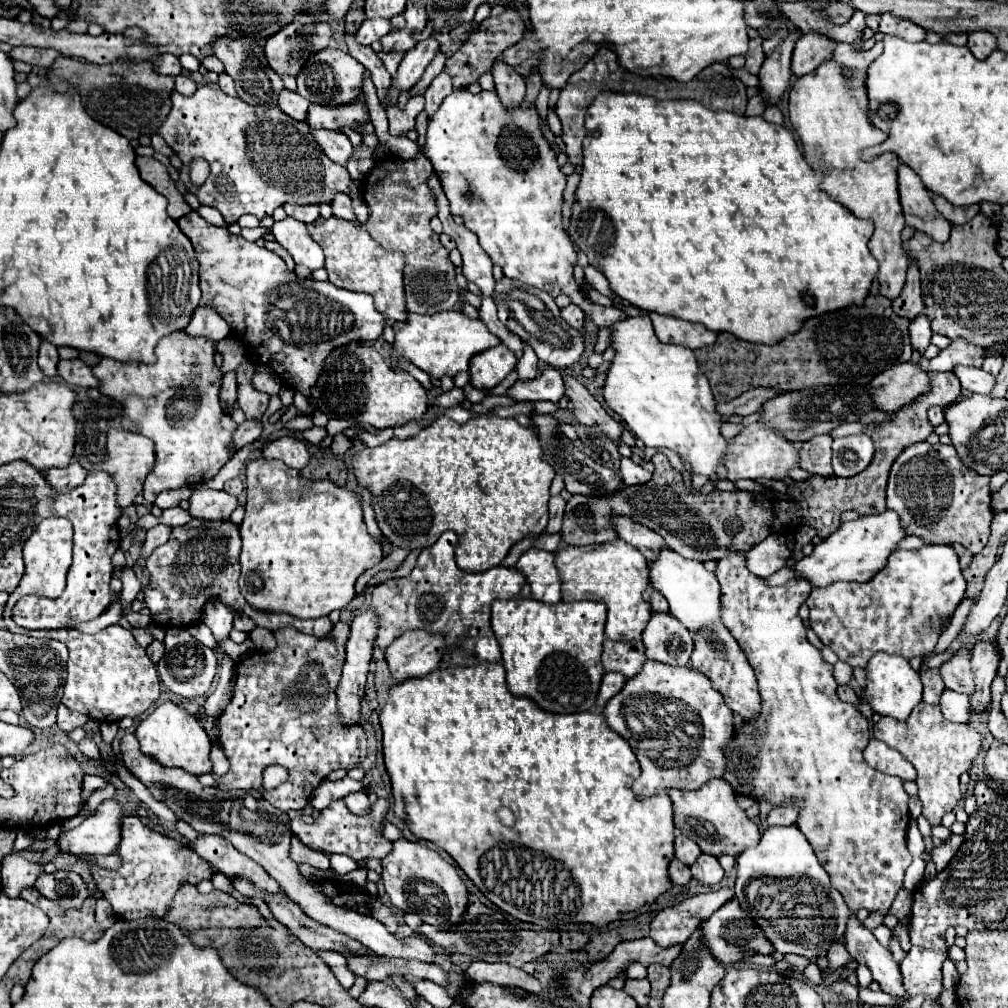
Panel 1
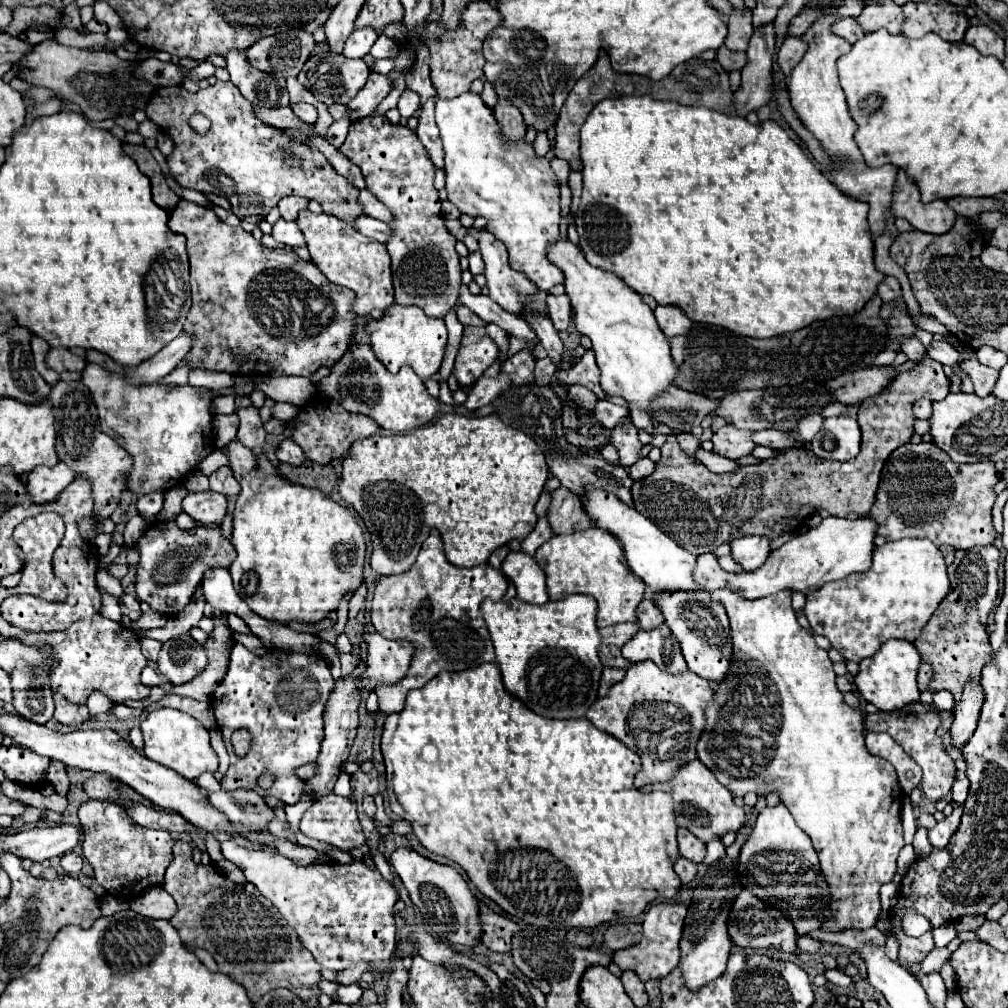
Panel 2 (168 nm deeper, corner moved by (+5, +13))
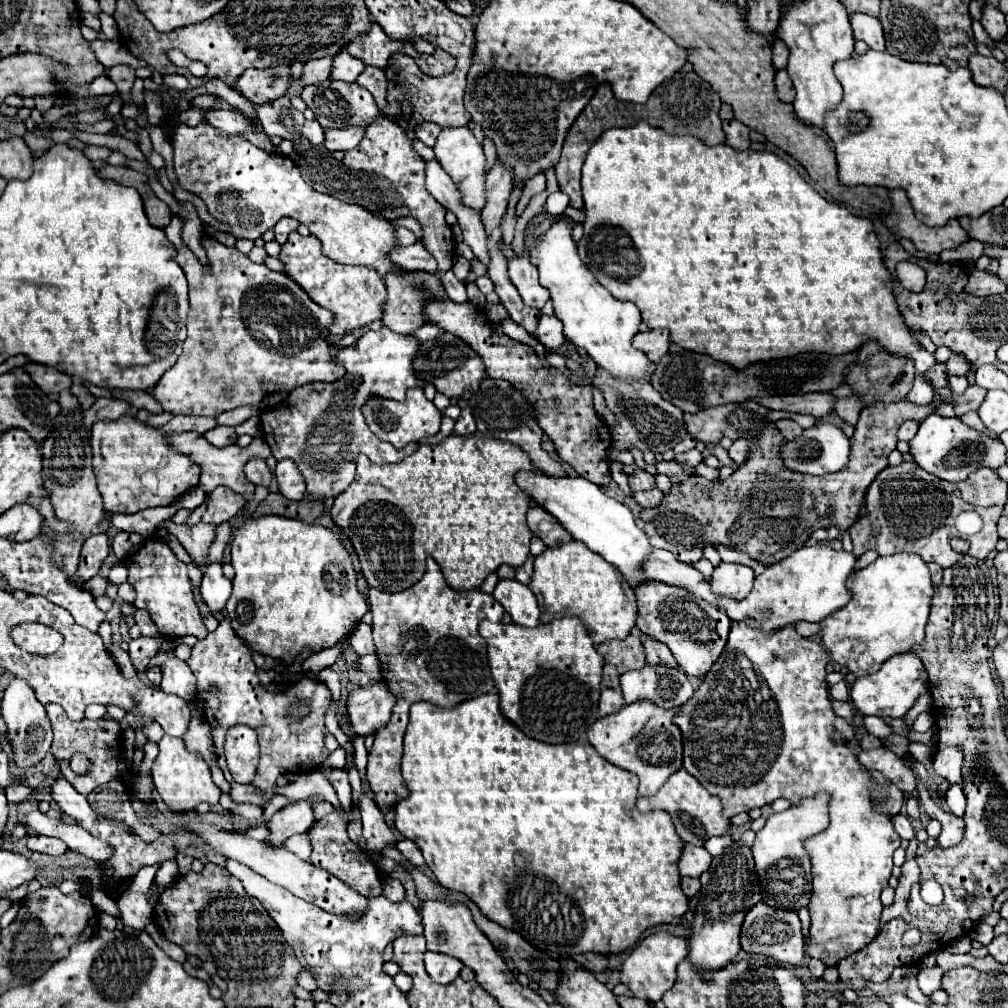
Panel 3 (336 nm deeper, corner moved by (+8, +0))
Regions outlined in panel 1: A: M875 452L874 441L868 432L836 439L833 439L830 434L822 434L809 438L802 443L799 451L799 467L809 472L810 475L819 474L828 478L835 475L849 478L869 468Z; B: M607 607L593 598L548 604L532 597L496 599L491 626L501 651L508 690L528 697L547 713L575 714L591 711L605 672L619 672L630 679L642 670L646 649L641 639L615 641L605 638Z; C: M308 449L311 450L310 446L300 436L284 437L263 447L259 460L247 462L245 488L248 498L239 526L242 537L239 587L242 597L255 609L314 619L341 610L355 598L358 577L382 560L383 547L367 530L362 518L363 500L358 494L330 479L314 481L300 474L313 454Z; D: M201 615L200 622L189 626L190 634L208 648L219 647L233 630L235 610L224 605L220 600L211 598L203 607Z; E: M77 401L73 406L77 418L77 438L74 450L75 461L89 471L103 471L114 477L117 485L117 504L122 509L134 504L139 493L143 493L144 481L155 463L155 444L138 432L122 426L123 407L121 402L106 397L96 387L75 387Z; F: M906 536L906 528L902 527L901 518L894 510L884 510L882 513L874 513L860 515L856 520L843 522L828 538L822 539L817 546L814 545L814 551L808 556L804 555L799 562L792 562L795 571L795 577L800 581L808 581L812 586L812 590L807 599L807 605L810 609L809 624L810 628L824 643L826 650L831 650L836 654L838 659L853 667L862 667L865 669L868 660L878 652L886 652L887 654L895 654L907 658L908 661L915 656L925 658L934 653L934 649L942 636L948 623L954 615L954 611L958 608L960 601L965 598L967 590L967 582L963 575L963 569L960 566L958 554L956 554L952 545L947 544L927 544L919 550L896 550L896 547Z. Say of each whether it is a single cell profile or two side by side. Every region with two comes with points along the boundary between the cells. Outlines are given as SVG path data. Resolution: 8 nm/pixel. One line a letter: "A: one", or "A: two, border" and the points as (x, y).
A: two, border (833, 439), (831, 444), (831, 465), (835, 474)
B: two, border (605, 638), (602, 642), (600, 654), (601, 666), (605, 671)
C: two, border (262, 458), (280, 459), (286, 465), (294, 467), (299, 471)
D: two, border (201, 620), (211, 632), (217, 646)
E: one
F: two, border (895, 551), (889, 555), (883, 568), (868, 581), (838, 580), (823, 586), (812, 586)

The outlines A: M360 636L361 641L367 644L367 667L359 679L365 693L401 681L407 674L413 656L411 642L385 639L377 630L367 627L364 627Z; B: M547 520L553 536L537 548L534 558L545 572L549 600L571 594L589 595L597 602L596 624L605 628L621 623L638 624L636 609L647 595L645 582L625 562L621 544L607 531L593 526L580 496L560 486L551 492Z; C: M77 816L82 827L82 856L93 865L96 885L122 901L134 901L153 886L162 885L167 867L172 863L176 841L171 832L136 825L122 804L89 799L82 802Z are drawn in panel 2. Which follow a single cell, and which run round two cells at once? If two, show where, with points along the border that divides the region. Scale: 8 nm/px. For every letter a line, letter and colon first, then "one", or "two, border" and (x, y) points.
A: one
B: two, border (592, 526), (584, 530), (554, 534)
C: one

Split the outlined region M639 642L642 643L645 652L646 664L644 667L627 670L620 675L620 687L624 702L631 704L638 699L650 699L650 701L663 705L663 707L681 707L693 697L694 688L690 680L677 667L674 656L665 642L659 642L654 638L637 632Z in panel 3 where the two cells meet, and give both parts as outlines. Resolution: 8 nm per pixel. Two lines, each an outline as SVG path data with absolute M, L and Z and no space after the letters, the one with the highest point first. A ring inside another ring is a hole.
M637 632L637 636L639 642L642 643L647 664L666 664L671 667L677 667L677 662L675 662L675 658L665 642L650 638L643 632Z
M646 663L642 668L623 672L619 678L619 689L626 704L638 699L650 699L663 707L681 707L694 694L694 688L686 676L678 667Z

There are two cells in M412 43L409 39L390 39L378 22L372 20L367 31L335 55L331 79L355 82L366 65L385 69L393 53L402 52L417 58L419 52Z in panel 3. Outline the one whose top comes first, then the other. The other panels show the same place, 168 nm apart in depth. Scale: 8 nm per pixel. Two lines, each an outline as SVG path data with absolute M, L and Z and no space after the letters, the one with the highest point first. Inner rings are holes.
M372 20L367 31L363 31L347 45L347 50L355 58L361 58L365 65L385 69L393 53L402 52L417 58L419 52L412 43L409 39L390 39L378 22Z
M345 47L339 54L335 55L331 79L355 82L364 68L366 68L365 62L361 58L355 58Z

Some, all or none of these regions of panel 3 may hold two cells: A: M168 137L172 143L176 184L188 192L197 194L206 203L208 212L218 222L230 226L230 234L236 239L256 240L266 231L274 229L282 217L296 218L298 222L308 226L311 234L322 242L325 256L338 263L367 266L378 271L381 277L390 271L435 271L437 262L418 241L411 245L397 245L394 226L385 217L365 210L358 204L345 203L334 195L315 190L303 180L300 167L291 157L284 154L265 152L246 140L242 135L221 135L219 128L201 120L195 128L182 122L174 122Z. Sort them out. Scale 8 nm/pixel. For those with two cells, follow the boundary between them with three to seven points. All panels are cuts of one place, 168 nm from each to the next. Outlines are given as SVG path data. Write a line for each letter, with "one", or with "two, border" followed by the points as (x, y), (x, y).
A: two, border (396, 245), (386, 255), (399, 268)

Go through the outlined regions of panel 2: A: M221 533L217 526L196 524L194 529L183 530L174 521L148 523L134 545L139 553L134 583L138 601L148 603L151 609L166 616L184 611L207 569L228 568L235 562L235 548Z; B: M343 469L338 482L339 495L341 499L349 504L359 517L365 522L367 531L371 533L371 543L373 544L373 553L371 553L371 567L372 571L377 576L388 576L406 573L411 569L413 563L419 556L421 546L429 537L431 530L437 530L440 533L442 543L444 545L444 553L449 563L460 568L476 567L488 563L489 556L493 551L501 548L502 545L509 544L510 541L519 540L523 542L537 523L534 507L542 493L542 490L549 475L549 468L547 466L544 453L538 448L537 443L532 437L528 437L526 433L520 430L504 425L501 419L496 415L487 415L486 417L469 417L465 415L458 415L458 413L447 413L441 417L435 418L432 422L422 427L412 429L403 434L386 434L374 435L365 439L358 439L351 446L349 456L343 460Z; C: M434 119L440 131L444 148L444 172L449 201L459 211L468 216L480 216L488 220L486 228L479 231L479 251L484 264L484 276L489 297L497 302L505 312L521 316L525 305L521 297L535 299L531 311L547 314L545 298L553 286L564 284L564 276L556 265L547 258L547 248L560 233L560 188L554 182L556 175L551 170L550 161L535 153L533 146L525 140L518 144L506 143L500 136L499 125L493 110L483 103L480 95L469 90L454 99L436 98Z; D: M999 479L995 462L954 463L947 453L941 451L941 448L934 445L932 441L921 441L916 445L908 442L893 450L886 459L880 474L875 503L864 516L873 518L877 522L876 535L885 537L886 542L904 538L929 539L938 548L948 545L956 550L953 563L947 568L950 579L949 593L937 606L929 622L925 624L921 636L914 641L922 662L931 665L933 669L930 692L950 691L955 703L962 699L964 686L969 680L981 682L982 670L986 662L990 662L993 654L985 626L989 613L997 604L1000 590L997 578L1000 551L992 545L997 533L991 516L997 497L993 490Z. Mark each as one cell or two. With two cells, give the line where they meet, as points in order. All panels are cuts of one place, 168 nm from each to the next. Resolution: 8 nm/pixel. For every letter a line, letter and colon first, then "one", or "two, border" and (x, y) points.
A: one
B: one
C: two, border (485, 229), (504, 245), (509, 264), (522, 272), (538, 288), (547, 292)
D: two, border (991, 544), (975, 545), (970, 548), (956, 550)

